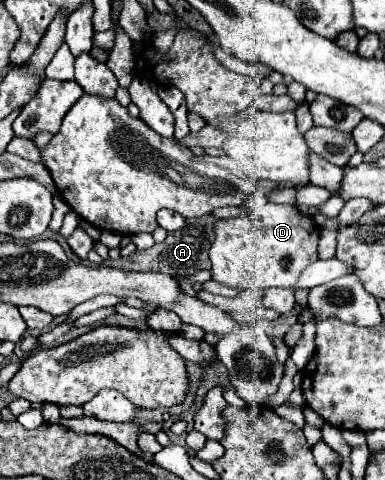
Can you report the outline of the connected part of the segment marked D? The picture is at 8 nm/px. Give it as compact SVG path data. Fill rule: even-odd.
M267 204L263 210L253 210L247 216L219 220L215 226L215 240L209 250L211 258L211 278L229 288L247 290L247 288L291 288L299 280L301 272L317 260L317 242L319 230L313 226L313 220L307 214L291 208L289 204Z

